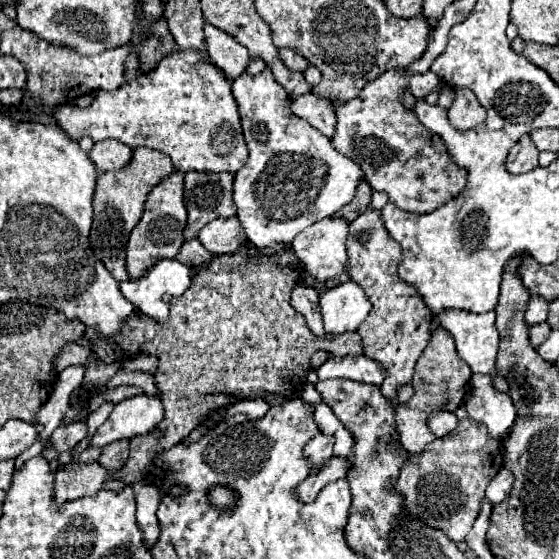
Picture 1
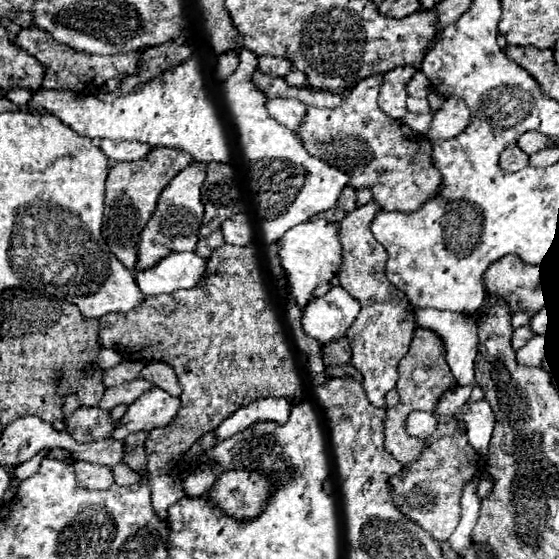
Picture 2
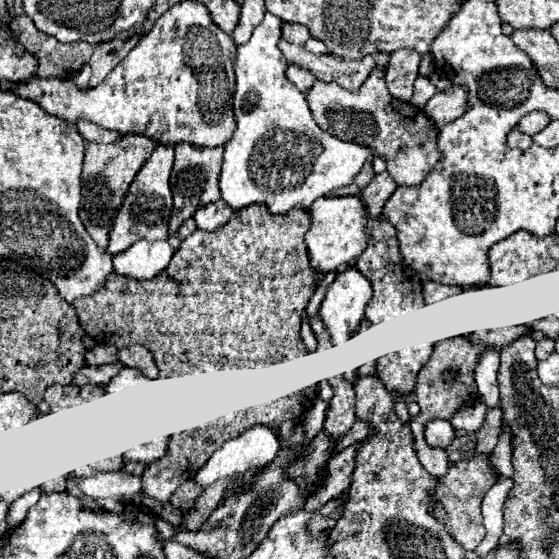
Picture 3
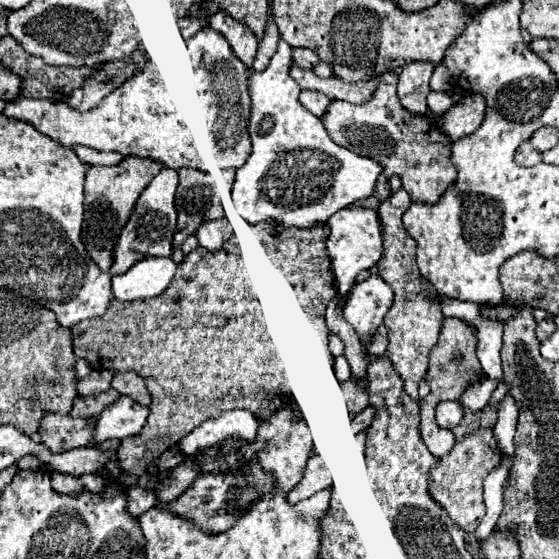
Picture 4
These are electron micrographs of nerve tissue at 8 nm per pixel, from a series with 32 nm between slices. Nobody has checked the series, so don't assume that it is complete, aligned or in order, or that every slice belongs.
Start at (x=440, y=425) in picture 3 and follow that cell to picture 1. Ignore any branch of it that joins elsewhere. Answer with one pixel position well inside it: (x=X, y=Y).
(x=442, y=423)

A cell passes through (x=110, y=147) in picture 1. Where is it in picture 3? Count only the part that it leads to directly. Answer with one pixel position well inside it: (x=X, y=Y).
(x=92, y=133)

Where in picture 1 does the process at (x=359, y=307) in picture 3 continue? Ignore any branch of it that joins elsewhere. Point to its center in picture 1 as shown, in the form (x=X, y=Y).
(x=345, y=308)

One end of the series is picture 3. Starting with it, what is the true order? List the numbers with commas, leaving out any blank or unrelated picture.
3, 4, 2, 1

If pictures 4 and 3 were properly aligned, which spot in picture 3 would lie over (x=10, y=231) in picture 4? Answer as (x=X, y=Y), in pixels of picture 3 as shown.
(x=9, y=209)

